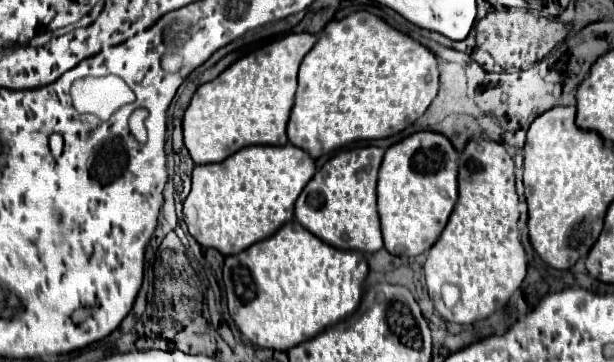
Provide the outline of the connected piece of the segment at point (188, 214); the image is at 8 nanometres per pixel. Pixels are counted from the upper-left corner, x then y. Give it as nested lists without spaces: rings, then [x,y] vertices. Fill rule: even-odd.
[[[286,144],[286,146],[246,146],[236,154],[228,156],[224,162],[196,166],[192,172],[192,190],[184,200],[184,222],[188,232],[198,244],[206,248],[216,248],[224,256],[238,254],[258,240],[272,236],[282,224],[294,218],[294,202],[302,188],[314,176],[316,166],[308,152]]]

